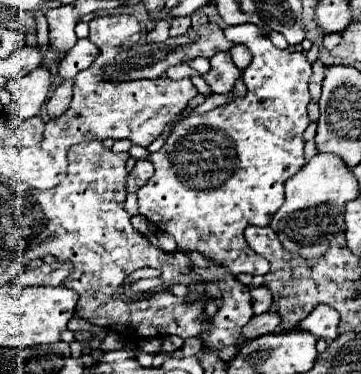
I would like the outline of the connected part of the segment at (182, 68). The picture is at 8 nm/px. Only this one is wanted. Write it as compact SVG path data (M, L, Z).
M179 64L179 66L173 66L167 70L167 76L173 78L173 80L181 80L181 78L187 78L187 76L197 76L195 70L191 70L187 64Z

